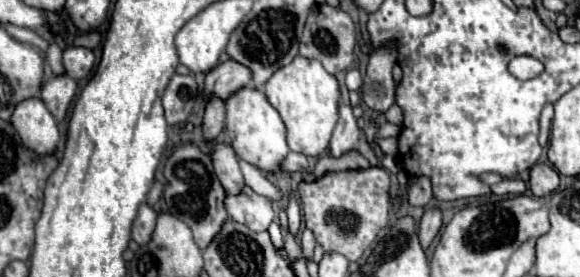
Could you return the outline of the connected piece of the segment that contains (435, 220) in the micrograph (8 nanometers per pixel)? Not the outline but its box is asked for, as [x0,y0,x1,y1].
[417,209,441,249]

